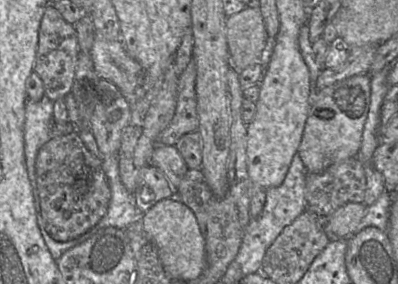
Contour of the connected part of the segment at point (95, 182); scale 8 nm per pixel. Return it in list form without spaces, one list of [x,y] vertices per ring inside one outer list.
[[[77,129],[51,138],[38,151],[35,160],[40,209],[47,233],[56,241],[72,240],[94,227],[107,212],[111,191],[102,169],[102,157],[93,155],[83,143]]]

